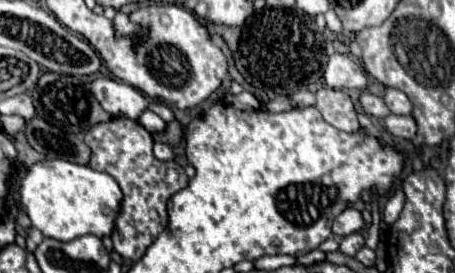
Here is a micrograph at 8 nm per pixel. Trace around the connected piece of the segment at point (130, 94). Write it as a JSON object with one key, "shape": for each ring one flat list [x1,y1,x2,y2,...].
{"shape":[[98,77,90,83,90,91,114,117,128,117,136,121,148,109,148,99,138,89,122,81]]}

